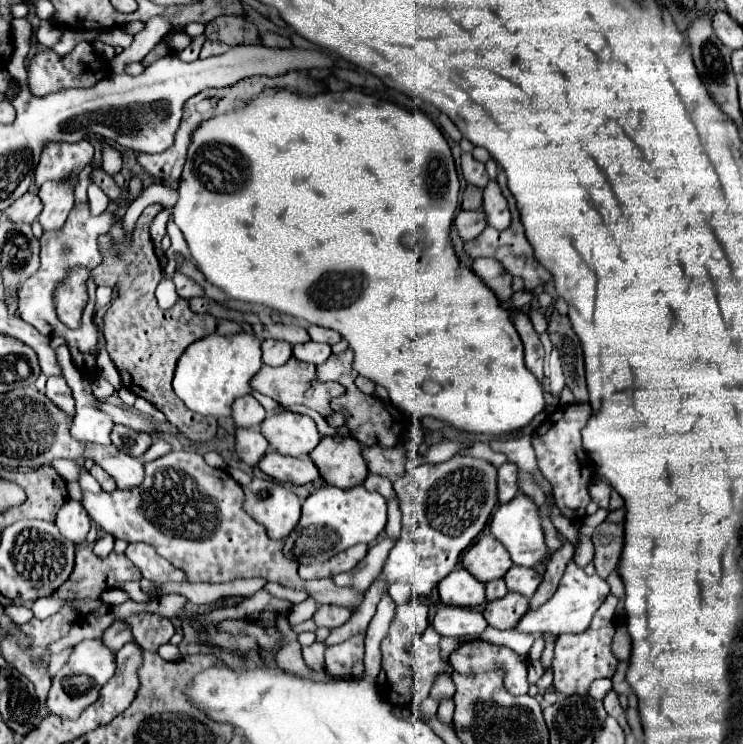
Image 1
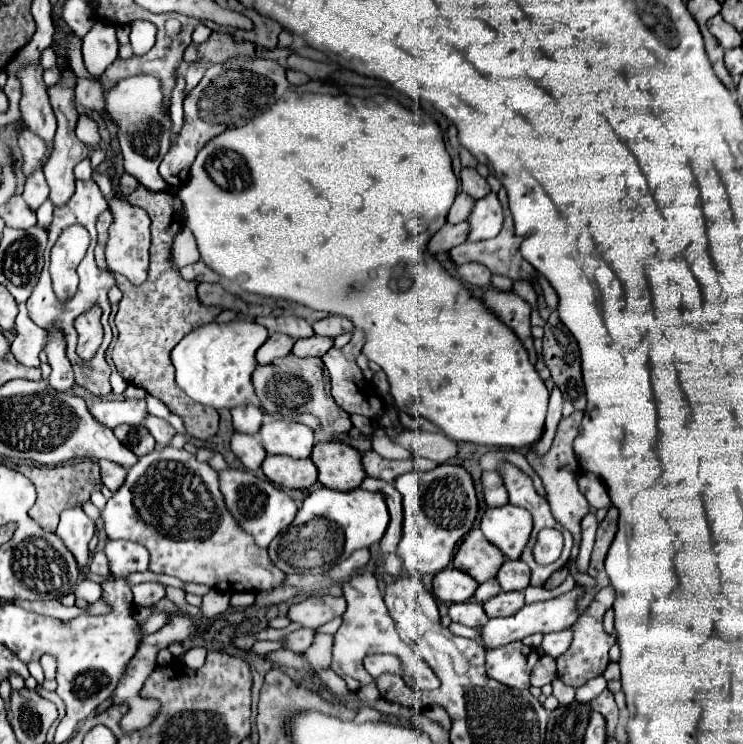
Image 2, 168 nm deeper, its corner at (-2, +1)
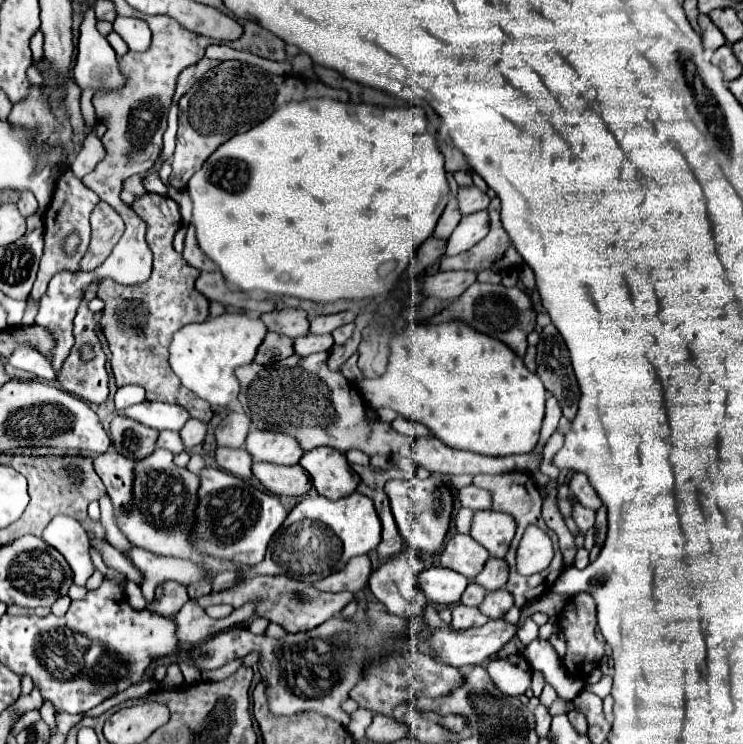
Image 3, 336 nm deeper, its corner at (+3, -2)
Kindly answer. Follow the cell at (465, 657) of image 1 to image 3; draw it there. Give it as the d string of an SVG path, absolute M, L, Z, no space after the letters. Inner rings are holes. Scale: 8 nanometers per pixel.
M522 655L494 659L486 665L490 679L504 695L522 695L530 687L532 669Z

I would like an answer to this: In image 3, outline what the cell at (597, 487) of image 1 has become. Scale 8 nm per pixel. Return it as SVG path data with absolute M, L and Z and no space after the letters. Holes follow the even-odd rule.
M574 473L574 477L570 479L570 491L572 491L572 495L574 495L584 507L588 507L588 509L592 509L592 511L598 511L598 509L600 509L602 501L600 501L598 493L594 491L594 487L590 485L590 481L588 481L588 477L586 477L584 473Z

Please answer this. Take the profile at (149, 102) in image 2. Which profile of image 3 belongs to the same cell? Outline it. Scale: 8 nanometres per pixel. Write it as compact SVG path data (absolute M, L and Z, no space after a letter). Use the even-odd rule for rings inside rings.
M146 173L146 177L144 177L144 187L146 187L150 193L160 193L160 195L166 195L166 193L168 193L168 189L166 189L166 185L160 181L158 173Z

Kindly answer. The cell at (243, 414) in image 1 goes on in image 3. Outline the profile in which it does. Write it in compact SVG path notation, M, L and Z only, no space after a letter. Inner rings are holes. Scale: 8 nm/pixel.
M228 413L216 427L218 447L242 447L248 427L250 419L246 413Z

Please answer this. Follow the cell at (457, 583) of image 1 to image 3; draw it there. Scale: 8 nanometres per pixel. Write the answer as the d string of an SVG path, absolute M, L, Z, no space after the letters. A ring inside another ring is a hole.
M430 567L418 575L418 587L426 595L426 599L438 605L458 603L466 585L468 579L464 575L446 567Z

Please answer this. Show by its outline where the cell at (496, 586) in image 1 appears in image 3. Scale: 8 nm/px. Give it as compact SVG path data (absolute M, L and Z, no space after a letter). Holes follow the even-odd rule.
M468 583L466 591L462 593L460 603L462 605L468 605L468 607L478 607L484 597L486 597L486 589L484 587L478 587L476 583Z

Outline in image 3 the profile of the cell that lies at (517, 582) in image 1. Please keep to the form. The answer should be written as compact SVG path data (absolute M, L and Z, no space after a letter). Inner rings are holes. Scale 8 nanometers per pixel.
M490 557L484 565L484 569L474 577L474 583L482 585L486 591L496 591L506 585L506 561L498 557Z

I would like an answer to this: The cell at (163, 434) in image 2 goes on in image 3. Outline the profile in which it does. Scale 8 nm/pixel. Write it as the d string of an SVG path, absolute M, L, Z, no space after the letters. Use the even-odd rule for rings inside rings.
M162 431L156 445L162 447L162 449L168 449L168 451L174 453L174 455L176 455L176 453L182 453L182 451L186 449L184 443L182 443L182 439L180 439L180 435L178 435L176 431Z

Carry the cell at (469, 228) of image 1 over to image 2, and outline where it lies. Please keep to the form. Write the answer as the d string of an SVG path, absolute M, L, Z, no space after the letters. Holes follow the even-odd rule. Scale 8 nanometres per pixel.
M459 222L459 224L445 224L429 242L429 252L431 254L439 254L439 252L447 252L453 246L459 246L467 240L469 236L469 224L467 222Z

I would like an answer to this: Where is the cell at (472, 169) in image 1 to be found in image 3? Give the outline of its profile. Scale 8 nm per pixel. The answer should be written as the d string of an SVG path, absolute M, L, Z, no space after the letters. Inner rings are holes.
M462 187L462 189L458 189L456 197L458 197L458 205L460 205L462 215L484 211L490 203L490 197L486 193L482 193L478 187Z

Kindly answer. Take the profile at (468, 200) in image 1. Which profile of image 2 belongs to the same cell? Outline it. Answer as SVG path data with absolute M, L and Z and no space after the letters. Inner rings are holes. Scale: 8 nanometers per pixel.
M461 192L457 198L455 198L455 204L451 206L451 212L449 212L449 222L457 224L457 222L463 222L471 216L471 210L475 206L475 200L471 196L467 196L465 192Z

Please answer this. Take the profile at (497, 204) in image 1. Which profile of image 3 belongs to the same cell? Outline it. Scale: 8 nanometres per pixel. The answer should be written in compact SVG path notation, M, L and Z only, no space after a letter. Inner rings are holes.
M486 211L462 217L462 221L454 229L454 233L448 237L446 255L458 255L458 253L472 249L478 241L482 241L486 237L488 229L490 229L490 223L488 223Z

